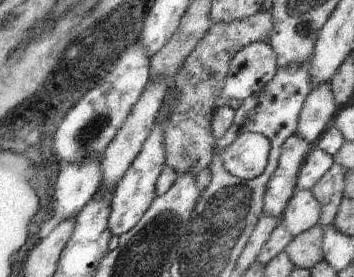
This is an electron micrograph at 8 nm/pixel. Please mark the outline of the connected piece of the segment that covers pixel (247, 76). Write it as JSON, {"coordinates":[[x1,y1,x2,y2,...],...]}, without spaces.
{"coordinates":[[268,42,248,44,229,63,227,78,218,96,219,104,225,105,233,99,244,101,254,96,275,76,279,65]]}

